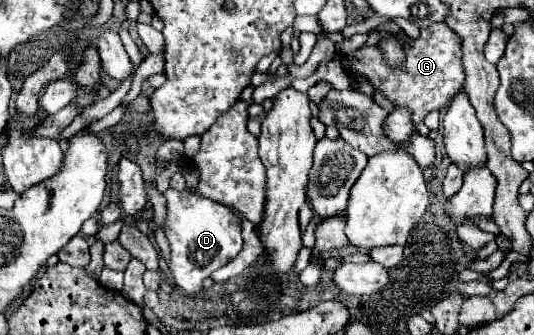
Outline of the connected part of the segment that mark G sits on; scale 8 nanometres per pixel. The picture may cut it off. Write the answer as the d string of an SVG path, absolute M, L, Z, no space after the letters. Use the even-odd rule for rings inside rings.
M445 25L425 27L417 39L407 39L403 43L405 59L401 65L389 65L383 51L377 45L363 45L355 53L343 55L341 67L345 73L363 75L369 85L387 97L395 107L405 107L411 111L411 121L419 123L429 111L441 111L455 93L463 87L465 71L461 67L461 39Z

